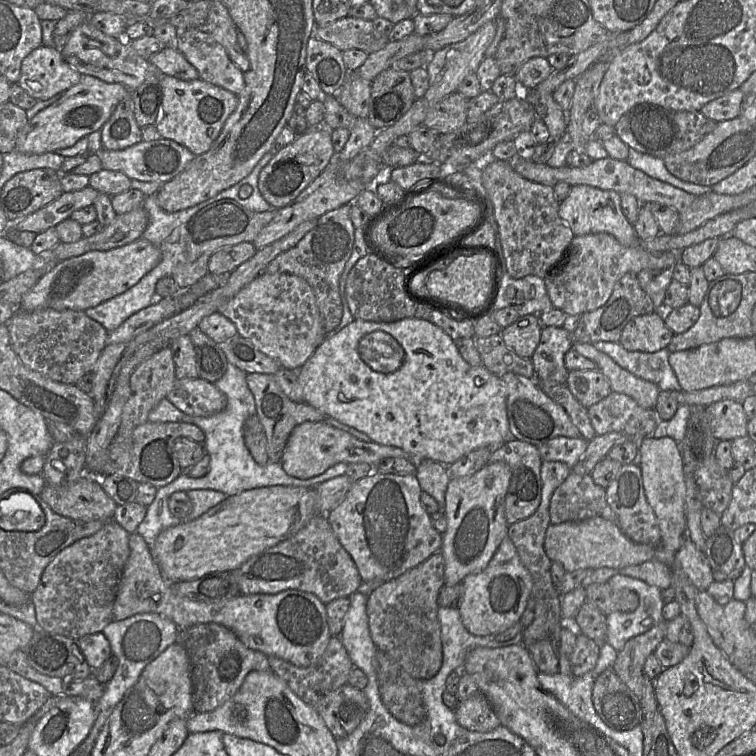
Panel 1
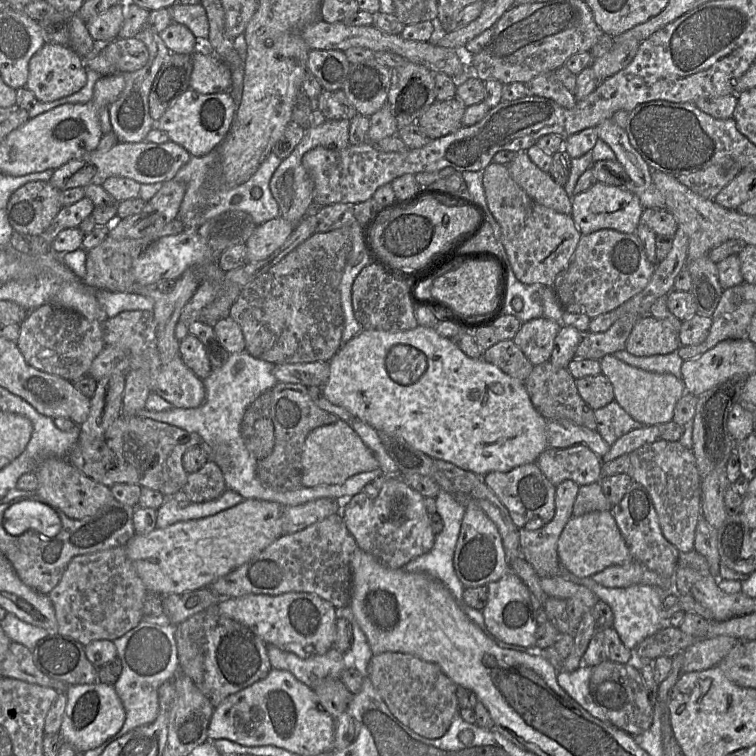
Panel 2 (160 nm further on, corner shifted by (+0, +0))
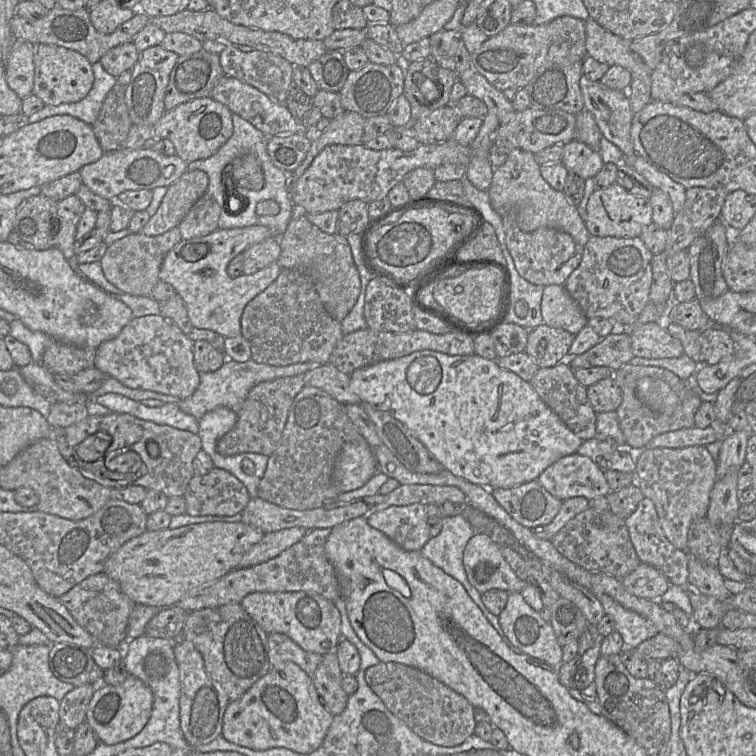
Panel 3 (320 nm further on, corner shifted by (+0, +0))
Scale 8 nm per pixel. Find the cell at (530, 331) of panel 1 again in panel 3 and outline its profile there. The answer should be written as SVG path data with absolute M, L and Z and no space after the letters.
M541 324L529 330L525 352L540 368L548 368L565 361L575 335L563 329Z

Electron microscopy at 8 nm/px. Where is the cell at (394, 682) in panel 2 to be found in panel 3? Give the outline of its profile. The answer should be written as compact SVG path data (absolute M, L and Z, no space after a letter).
M380 661L366 669L365 681L395 717L430 743L454 747L474 733L474 707L465 697L423 671L401 663Z

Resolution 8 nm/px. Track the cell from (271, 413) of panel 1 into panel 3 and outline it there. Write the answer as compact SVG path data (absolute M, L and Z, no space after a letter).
M304 386L290 406L279 445L269 456L258 485L260 499L292 510L310 510L338 501L341 493L331 480L337 456L346 443L366 442L347 416L345 405L320 388Z

